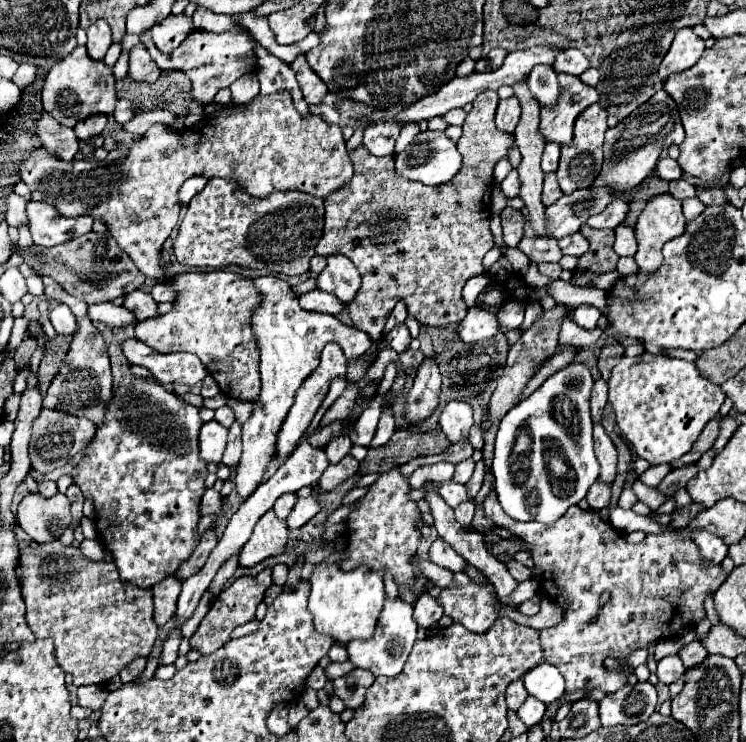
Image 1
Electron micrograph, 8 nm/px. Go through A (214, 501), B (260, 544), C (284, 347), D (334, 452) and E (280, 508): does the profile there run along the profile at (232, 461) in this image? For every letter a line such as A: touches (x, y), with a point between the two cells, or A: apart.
A: apart
B: apart
C: touches (241, 447)
D: apart
E: apart

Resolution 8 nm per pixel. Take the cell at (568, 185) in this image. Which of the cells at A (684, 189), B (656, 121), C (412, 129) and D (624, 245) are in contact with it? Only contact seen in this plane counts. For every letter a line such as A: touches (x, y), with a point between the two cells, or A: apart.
A: apart
B: touches (603, 157)
C: apart
D: apart

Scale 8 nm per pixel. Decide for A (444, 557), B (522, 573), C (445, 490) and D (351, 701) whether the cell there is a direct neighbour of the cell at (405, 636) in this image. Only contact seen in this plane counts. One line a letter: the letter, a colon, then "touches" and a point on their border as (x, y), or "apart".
A: apart
B: apart
C: apart
D: touches (367, 670)

